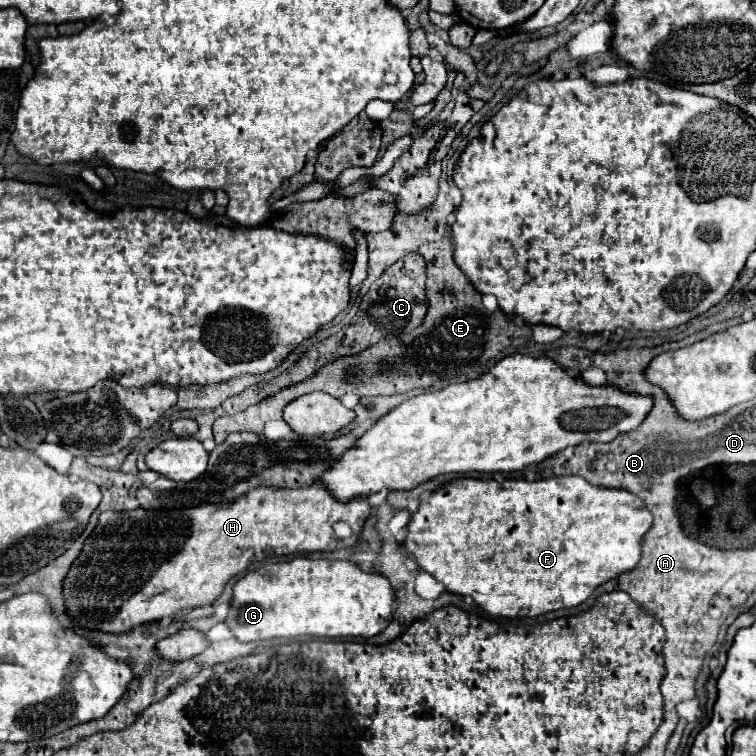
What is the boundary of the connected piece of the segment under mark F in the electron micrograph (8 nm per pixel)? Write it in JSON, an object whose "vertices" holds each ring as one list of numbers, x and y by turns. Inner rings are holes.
{"vertices":[[551,476,543,480,530,481,526,479,507,479,503,484,495,480,475,480,475,478,459,478,453,484,447,484,443,490,427,494,421,498,419,510,411,514,409,522,409,534,405,540,405,546,415,554,419,568,429,572,435,580,445,584,449,592,455,592,459,596,471,596,489,616,503,616,503,618,517,618,517,616,537,616,551,610,561,608,573,608,579,606,583,600,587,600,593,590,607,580,633,570,639,564,641,552,643,552,643,538,647,530,653,526,653,516,647,510,645,502,627,490,611,490,607,486,591,486,585,478,579,476]]}

